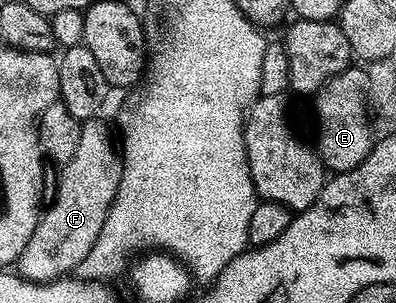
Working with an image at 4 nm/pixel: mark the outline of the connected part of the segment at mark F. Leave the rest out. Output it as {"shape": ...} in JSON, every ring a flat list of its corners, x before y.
{"shape":[[103,119,85,120,78,134,78,146,74,158,60,169,60,181,56,184,56,197,52,205,43,209,37,219,34,234,18,261,19,275,26,280,43,282,56,280,75,273,77,266,90,254,98,234,102,234,102,222,116,197,118,182,122,182,124,162,118,144,112,141]]}

